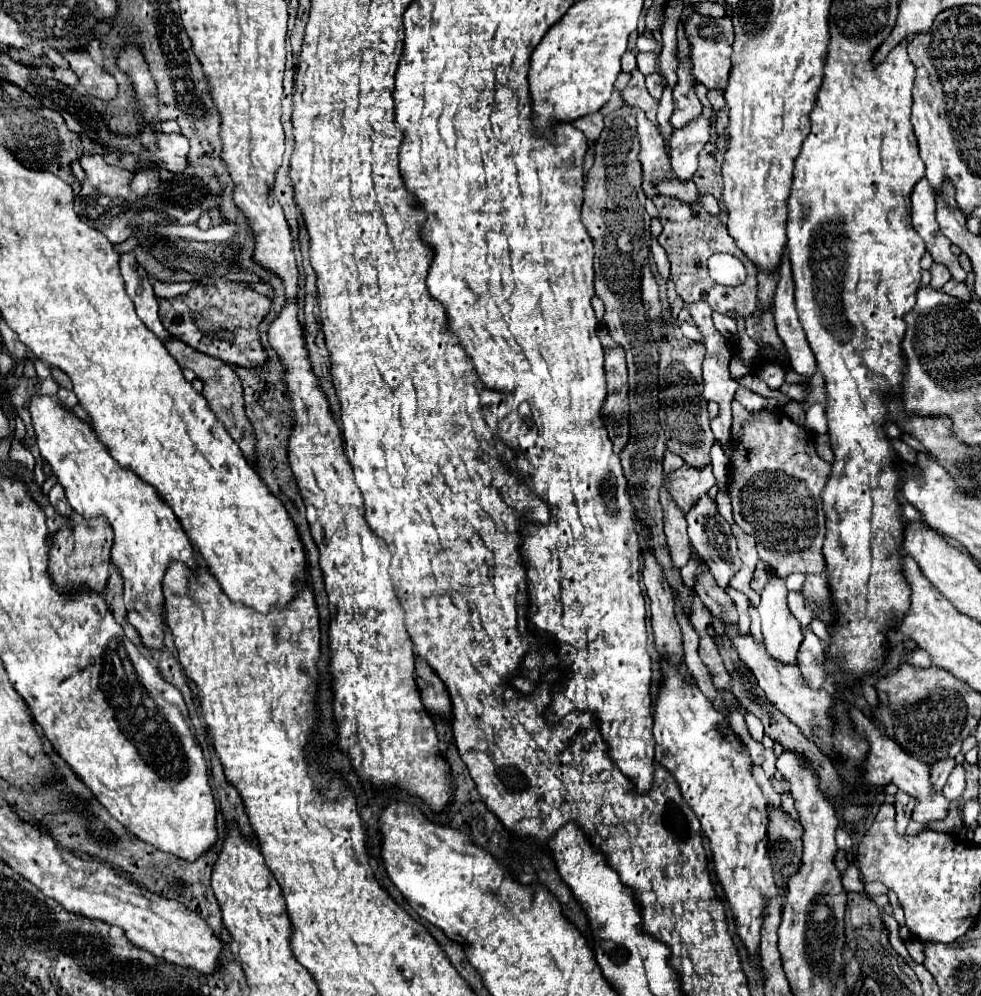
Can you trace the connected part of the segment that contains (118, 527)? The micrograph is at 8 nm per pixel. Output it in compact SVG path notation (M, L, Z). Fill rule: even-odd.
M30 397L28 409L36 427L40 455L52 465L72 509L86 519L102 515L114 529L112 563L124 581L122 597L128 623L138 631L144 647L160 651L164 647L164 573L170 561L182 561L190 571L198 567L188 535L154 487L144 483L130 469L120 467L88 423L80 421L70 409L54 403L50 397Z

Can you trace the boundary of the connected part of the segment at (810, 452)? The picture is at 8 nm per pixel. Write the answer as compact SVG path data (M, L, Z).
M732 401L732 455L730 455L730 497L734 507L734 523L756 537L760 559L774 569L782 579L790 573L826 573L826 563L822 557L822 543L826 535L824 511L820 501L820 491L830 477L830 463L822 461L816 453L812 435L790 421L784 413L754 413L754 417L738 403Z

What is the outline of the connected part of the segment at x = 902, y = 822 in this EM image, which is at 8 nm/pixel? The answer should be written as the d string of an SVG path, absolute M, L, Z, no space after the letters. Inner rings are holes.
M898 791L896 795L896 803L894 803L894 809L896 812L896 831L898 835L904 835L910 820L910 813L914 809L914 799L902 791Z

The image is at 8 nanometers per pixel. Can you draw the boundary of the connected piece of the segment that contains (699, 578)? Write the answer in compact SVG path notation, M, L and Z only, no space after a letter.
M708 569L696 575L694 589L696 589L696 595L702 599L704 607L712 611L712 615L716 615L718 619L738 619L732 599L722 587L718 587L716 579L710 575Z

